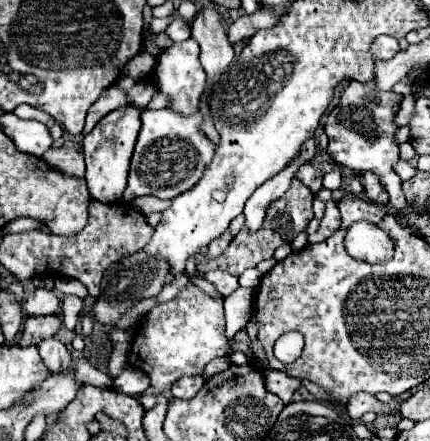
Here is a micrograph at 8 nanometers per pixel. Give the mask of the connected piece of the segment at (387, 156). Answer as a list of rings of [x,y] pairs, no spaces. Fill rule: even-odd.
[[[349,80],[341,92],[339,104],[329,112],[325,122],[325,134],[329,138],[327,154],[339,164],[349,168],[355,174],[375,172],[383,184],[383,190],[391,196],[393,208],[403,208],[405,198],[401,194],[401,178],[393,170],[399,160],[399,144],[395,144],[395,112],[401,102],[401,94],[389,90],[383,92],[377,88],[377,80],[353,82]]]

